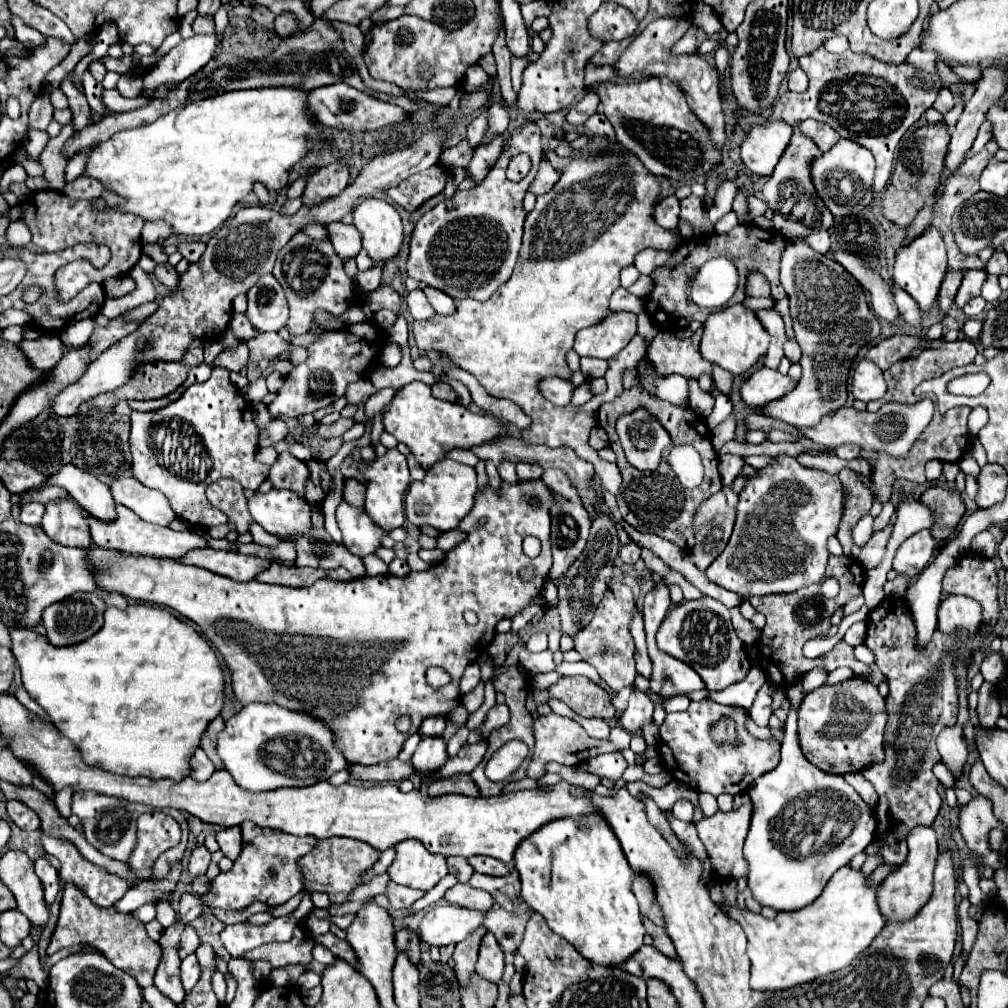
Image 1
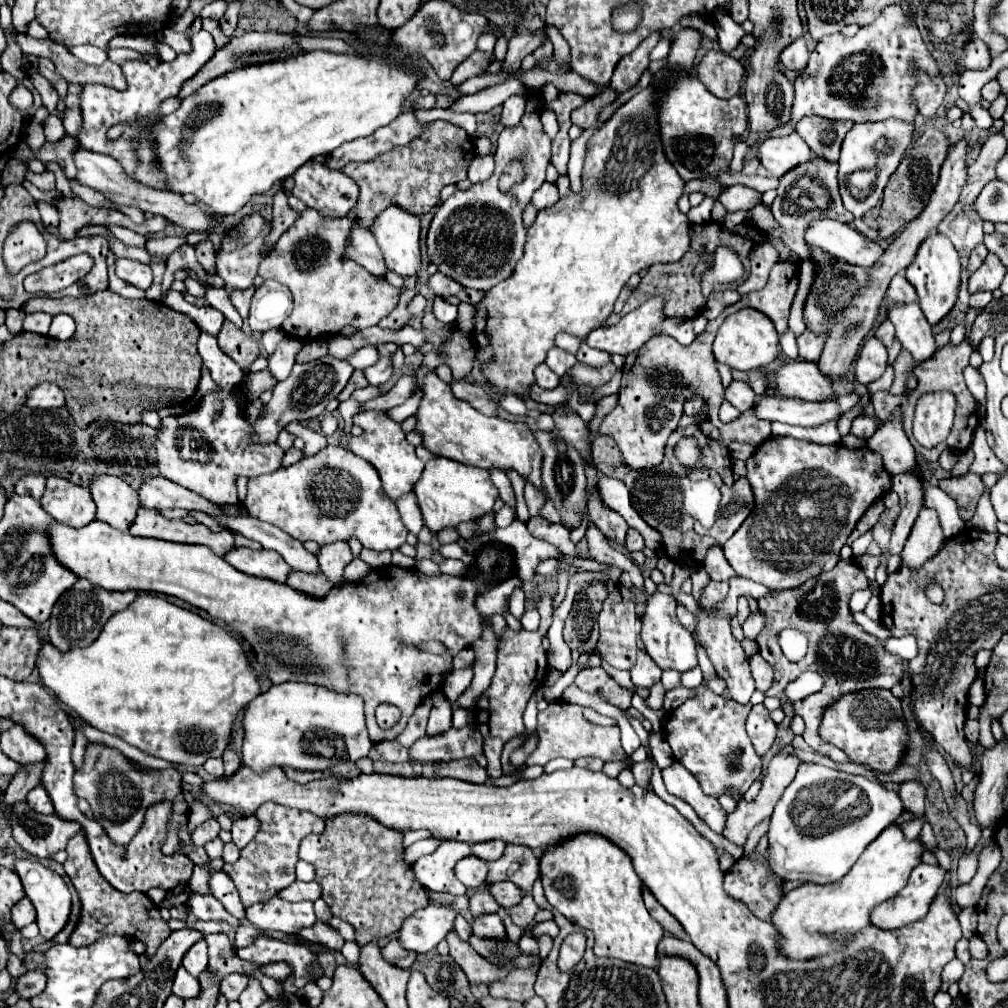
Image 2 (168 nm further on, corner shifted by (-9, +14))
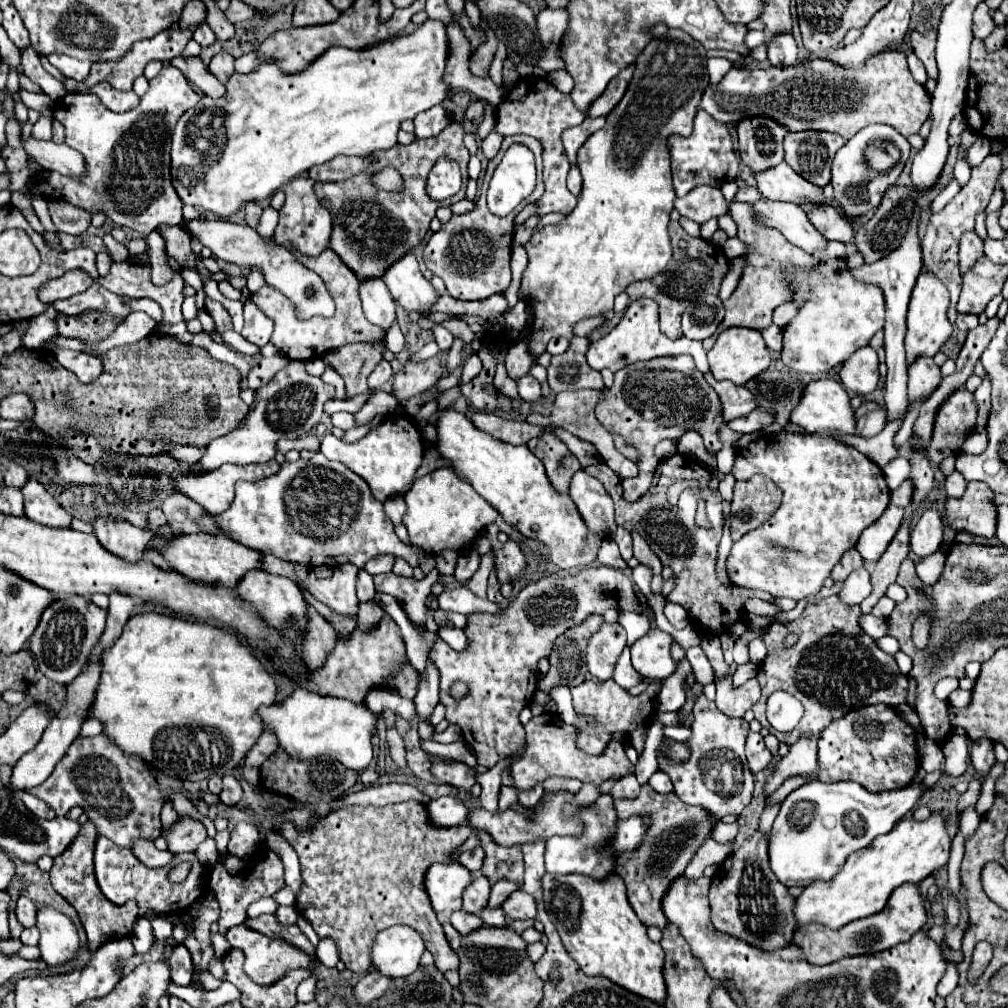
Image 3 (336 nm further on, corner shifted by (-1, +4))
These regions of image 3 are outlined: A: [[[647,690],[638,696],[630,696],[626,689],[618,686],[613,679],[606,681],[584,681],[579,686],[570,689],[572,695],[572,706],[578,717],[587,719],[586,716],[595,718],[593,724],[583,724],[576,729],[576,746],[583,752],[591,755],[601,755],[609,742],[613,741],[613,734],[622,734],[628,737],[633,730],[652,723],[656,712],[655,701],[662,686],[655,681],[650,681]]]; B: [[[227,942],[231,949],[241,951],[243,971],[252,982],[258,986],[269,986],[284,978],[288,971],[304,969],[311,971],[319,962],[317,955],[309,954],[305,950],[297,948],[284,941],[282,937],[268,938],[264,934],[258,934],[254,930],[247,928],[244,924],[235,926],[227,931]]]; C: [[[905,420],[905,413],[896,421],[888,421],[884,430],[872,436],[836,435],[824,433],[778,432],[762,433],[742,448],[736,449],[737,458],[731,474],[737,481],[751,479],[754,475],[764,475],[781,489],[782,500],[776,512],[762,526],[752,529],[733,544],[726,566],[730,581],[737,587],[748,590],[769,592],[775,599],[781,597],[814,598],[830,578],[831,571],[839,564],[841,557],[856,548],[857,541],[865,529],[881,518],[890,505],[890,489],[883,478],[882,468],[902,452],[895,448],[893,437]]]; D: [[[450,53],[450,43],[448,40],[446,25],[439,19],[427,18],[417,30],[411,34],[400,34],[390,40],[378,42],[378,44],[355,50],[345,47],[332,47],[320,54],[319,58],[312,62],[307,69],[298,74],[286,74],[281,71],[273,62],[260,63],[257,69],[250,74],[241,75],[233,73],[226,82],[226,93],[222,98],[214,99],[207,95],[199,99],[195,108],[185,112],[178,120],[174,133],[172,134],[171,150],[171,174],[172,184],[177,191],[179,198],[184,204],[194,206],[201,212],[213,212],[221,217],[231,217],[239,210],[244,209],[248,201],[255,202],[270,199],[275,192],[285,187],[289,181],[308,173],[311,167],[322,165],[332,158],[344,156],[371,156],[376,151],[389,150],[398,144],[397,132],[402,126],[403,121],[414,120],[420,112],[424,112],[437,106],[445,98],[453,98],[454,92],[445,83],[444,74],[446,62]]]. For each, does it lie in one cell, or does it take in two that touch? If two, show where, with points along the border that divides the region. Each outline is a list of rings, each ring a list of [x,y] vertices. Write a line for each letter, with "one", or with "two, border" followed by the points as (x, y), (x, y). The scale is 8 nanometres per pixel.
A: one
B: one
C: two, border (834, 437), (847, 445), (855, 447), (881, 468)
D: one

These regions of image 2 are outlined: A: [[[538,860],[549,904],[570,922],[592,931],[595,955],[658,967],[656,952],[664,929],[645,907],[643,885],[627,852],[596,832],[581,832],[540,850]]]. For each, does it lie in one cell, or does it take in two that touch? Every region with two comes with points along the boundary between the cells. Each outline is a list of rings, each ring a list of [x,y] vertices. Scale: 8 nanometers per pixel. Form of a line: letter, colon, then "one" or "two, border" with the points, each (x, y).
A: one

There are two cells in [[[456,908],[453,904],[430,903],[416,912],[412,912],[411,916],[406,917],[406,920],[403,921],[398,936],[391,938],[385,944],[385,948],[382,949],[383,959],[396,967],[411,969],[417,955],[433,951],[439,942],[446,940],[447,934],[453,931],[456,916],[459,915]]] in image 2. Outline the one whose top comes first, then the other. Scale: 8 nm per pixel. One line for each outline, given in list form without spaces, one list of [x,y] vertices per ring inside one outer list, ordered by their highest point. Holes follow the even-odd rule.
[[[430,903],[412,912],[398,931],[400,947],[415,951],[416,955],[433,951],[453,931],[459,915],[456,908],[453,904]]]
[[[398,936],[391,938],[391,940],[385,944],[385,948],[382,949],[382,954],[383,959],[396,965],[396,967],[408,969],[413,967],[413,963],[415,963],[417,958],[415,951],[408,951],[400,947]]]

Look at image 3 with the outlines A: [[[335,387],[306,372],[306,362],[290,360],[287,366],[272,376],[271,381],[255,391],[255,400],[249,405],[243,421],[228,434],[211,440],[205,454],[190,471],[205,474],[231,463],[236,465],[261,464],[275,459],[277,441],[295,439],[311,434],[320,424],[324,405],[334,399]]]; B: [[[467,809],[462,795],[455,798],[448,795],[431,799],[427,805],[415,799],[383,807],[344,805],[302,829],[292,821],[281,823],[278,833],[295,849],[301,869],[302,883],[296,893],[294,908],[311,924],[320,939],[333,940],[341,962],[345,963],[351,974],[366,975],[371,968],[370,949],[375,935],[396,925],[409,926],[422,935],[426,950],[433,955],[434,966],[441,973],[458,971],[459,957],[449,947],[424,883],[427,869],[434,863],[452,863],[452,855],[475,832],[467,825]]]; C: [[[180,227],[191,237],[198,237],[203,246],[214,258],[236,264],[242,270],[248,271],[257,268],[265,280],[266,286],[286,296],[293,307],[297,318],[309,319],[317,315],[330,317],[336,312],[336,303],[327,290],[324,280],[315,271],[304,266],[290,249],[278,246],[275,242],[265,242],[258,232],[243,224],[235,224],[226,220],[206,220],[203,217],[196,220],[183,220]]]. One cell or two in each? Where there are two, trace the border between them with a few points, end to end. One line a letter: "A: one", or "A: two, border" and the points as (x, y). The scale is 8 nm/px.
A: one
B: two, border (426, 805), (428, 816), (437, 825), (466, 824)
C: one

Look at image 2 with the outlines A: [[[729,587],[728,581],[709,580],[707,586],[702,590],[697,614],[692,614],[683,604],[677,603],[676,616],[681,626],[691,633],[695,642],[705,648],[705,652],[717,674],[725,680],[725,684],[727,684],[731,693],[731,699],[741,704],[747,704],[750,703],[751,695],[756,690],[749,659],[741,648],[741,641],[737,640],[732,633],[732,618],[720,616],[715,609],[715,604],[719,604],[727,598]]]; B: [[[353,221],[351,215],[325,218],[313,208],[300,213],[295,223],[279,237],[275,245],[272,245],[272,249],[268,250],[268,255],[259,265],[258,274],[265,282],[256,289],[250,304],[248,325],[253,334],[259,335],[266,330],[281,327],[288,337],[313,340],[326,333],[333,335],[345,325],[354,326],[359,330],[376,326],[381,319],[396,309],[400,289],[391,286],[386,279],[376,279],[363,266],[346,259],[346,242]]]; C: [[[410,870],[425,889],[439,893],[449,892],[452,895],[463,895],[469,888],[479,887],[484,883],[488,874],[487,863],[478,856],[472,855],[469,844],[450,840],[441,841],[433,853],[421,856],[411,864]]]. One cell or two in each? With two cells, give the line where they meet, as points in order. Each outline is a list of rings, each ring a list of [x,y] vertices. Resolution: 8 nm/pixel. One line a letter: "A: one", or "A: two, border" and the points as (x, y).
A: one
B: two, border (265, 279), (277, 279), (291, 293), (293, 306), (280, 326)
C: two, border (471, 855), (461, 858), (454, 866), (455, 876), (468, 888)

